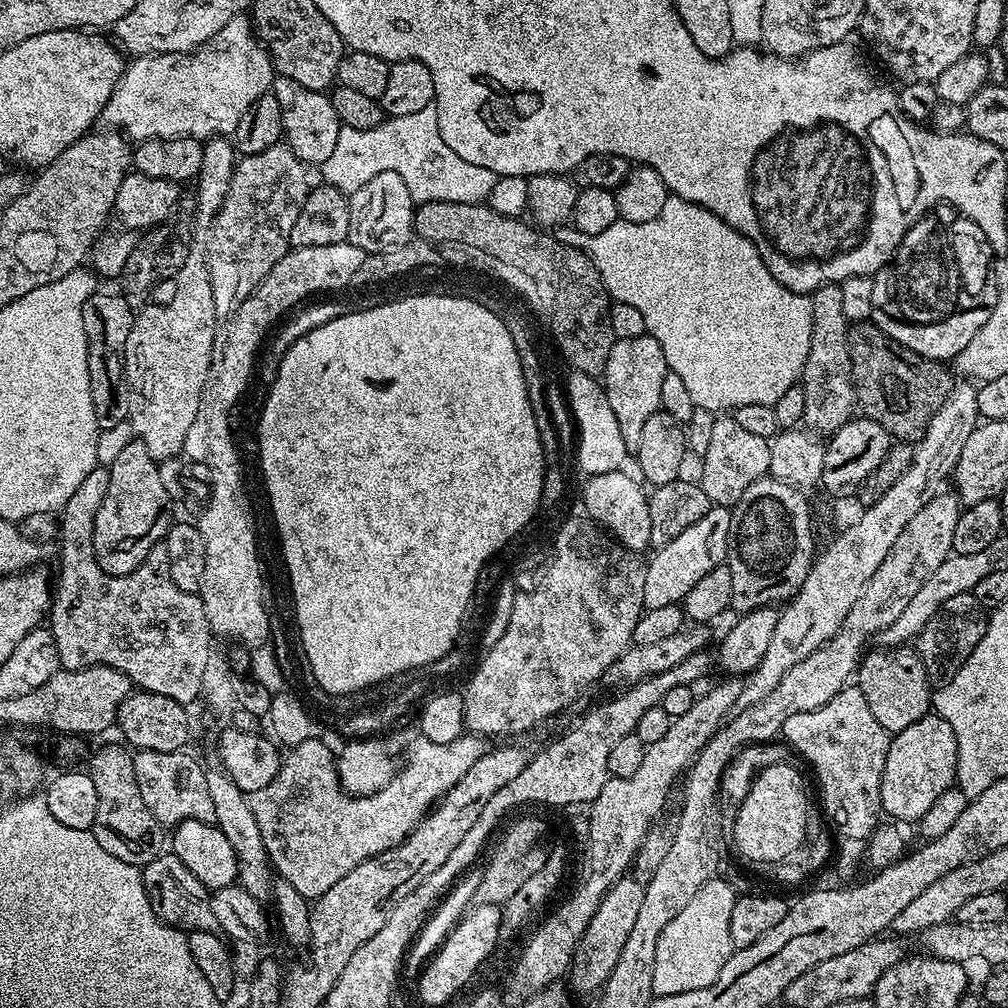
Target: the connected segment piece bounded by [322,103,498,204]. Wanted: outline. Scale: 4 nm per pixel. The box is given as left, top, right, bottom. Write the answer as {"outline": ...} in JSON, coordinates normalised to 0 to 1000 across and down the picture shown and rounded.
{"outline":[[[432,102],[423,105],[423,109],[415,109],[415,113],[403,113],[402,115],[390,115],[382,118],[380,123],[371,125],[367,129],[355,129],[354,127],[338,126],[335,133],[335,145],[331,145],[331,153],[323,157],[319,164],[320,178],[330,183],[342,192],[353,190],[367,177],[371,177],[380,171],[395,173],[403,181],[409,190],[410,199],[417,202],[427,200],[466,200],[475,202],[483,199],[484,193],[490,188],[494,178],[491,171],[482,169],[478,165],[470,165],[470,161],[462,161],[462,157],[454,157],[446,145],[438,137],[435,129],[435,109]]]}

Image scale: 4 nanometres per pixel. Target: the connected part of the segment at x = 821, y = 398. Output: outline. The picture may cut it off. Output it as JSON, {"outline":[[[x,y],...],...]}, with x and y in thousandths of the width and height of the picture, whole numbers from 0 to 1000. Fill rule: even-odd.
{"outline":[[[833,282],[815,284],[805,291],[805,296],[806,334],[804,351],[800,351],[796,374],[796,384],[800,391],[797,420],[811,430],[824,431],[831,428],[839,418],[846,416],[849,405],[849,389],[845,385],[845,364],[841,346],[843,319],[839,312],[835,312]]]}

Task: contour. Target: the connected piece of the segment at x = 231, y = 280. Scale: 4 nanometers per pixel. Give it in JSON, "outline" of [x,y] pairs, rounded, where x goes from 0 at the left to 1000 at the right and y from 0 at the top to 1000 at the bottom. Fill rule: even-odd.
{"outline":[[[279,141],[235,162],[228,188],[212,219],[212,248],[205,251],[215,314],[226,315],[288,248],[292,220],[308,189],[301,159]]]}

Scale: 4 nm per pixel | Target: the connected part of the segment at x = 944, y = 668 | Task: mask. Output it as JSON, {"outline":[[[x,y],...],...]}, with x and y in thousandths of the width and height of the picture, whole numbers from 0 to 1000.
{"outline":[[[963,587],[946,589],[946,593],[935,597],[935,601],[927,605],[927,613],[919,617],[919,621],[907,636],[909,648],[913,650],[913,656],[919,661],[922,679],[932,681],[942,677],[946,669],[954,665],[966,641],[974,637],[974,629],[978,629],[980,613],[981,608],[974,601],[970,601],[970,593],[966,593]]]}

